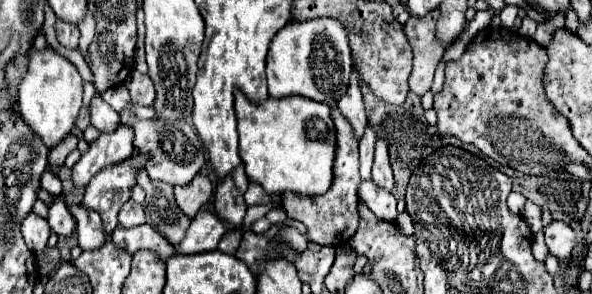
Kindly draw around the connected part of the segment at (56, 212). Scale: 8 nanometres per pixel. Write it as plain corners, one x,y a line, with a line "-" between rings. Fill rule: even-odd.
52,195
52,203
48,205
48,223
50,223
50,229
58,235
66,235
66,237
72,235
74,217
70,215
62,195

